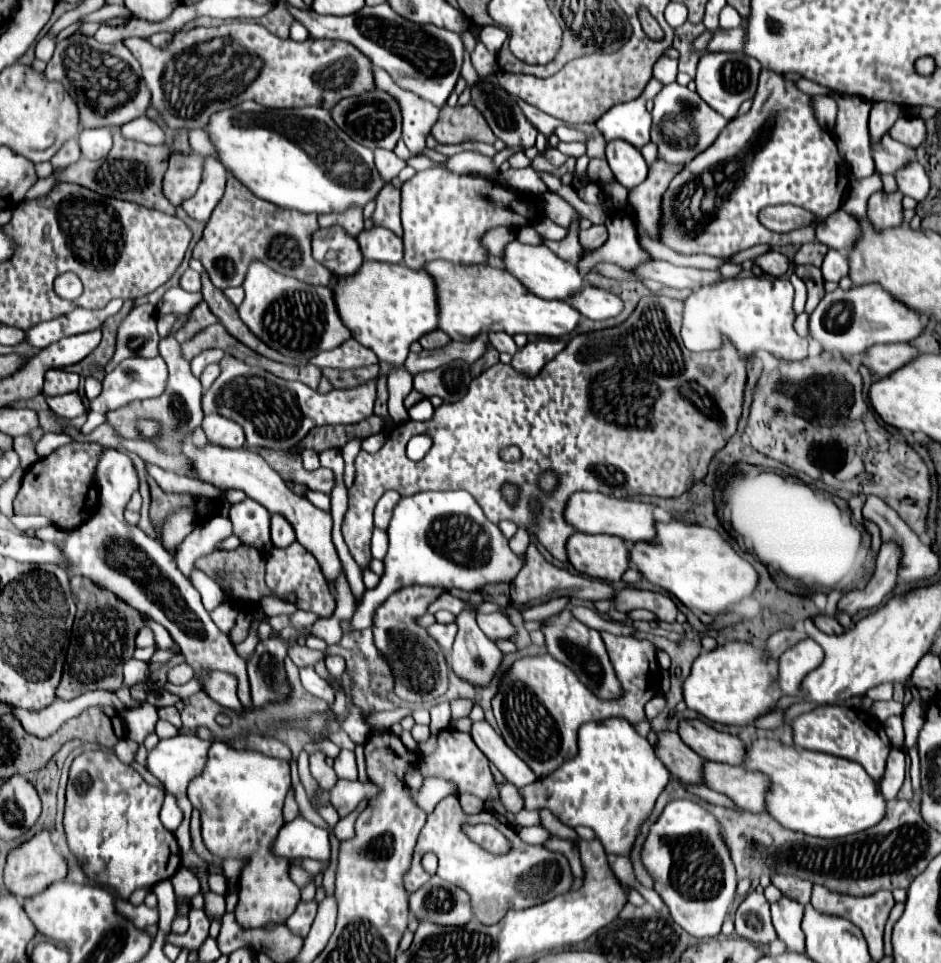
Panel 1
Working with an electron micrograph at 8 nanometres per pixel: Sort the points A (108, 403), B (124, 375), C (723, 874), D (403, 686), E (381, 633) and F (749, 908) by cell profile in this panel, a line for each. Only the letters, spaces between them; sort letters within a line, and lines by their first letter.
A B
C
D E
F

